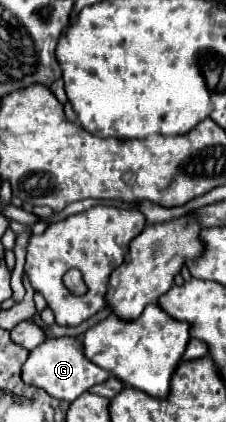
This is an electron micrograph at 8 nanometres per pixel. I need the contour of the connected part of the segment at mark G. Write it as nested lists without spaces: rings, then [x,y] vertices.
[[[48,338],[44,344],[34,348],[28,360],[22,366],[22,380],[30,386],[46,390],[50,396],[58,400],[72,402],[86,390],[96,384],[102,384],[110,374],[98,366],[94,366],[82,352],[78,338]]]

